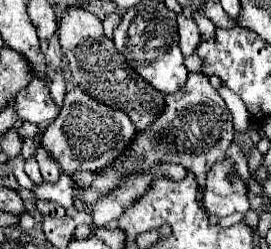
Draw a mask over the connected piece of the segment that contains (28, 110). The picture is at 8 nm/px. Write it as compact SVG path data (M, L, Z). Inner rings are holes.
M34 78L30 86L16 94L16 110L20 120L40 124L46 120L54 120L60 112L60 106L56 106L56 102L52 100L48 82Z

